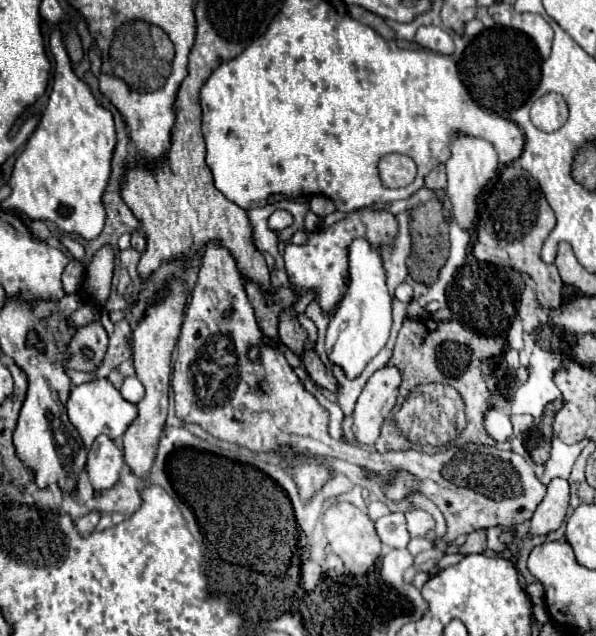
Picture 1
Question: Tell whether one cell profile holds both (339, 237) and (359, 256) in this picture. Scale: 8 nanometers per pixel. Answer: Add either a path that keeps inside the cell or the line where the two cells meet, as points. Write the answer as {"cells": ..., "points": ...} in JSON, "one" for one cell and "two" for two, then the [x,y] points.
{"cells":"two","points":[[333,314],[348,291],[349,245],[357,237],[364,237],[364,240],[367,240],[375,249],[381,251]]}

